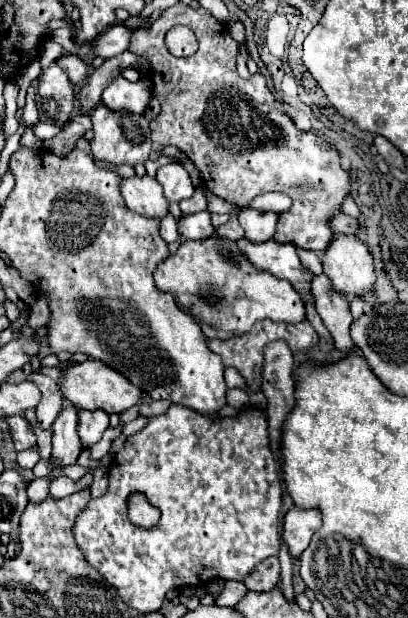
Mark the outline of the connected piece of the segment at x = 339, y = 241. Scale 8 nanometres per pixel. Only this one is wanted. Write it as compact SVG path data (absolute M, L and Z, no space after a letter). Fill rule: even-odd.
M333 234L333 240L323 252L323 272L347 296L363 296L375 282L369 248L357 236L347 234Z

